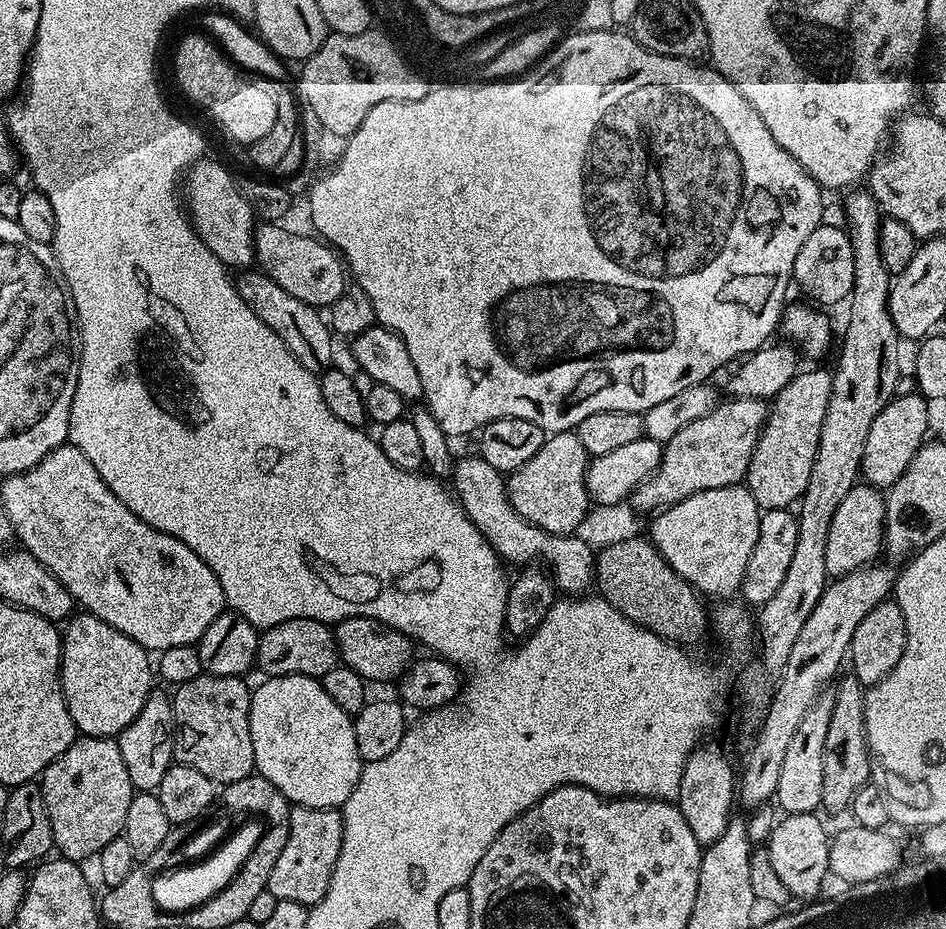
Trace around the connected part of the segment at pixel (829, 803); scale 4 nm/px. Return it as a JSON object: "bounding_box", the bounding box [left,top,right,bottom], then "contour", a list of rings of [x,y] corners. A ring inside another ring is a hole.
{"bounding_box":[822,675,872,808],"contour":[[[845,675],[844,681],[839,681],[840,688],[835,689],[836,701],[834,714],[830,714],[830,730],[826,734],[826,747],[822,750],[822,805],[827,808],[844,808],[851,805],[854,794],[862,790],[862,786],[872,778],[868,739],[864,733],[864,694],[865,689],[856,681],[855,676]]]}

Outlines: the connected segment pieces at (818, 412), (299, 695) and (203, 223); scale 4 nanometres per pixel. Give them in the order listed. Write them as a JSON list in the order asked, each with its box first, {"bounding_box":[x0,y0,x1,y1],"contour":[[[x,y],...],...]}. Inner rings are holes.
[{"bounding_box":[746,366,832,510],"contour":[[[812,366],[809,372],[804,370],[797,371],[794,377],[786,386],[782,386],[782,390],[776,396],[772,397],[768,410],[768,421],[764,423],[762,434],[758,438],[758,442],[754,446],[754,454],[750,458],[750,466],[748,467],[748,475],[746,477],[746,486],[750,490],[750,494],[754,494],[756,504],[761,510],[770,508],[787,508],[791,509],[803,497],[806,486],[810,482],[810,470],[814,470],[814,458],[818,454],[818,442],[822,438],[822,426],[826,422],[826,406],[830,406],[830,394],[832,393],[832,372],[829,369],[820,368],[824,366]]]},{"bounding_box":[248,676,362,809],"contour":[[[269,676],[261,679],[261,684],[255,685],[252,692],[252,701],[250,702],[250,714],[248,721],[250,722],[250,738],[254,742],[254,762],[256,763],[255,771],[267,778],[270,782],[274,782],[274,786],[278,786],[278,790],[293,805],[301,808],[335,808],[339,809],[346,802],[346,798],[350,798],[350,794],[354,790],[354,786],[360,777],[362,761],[358,754],[358,742],[354,742],[354,726],[352,725],[353,717],[346,714],[346,710],[342,710],[342,706],[334,703],[334,698],[330,698],[330,694],[326,694],[326,690],[321,686],[319,679],[314,676]]]},{"bounding_box":[182,158,257,269],"contour":[[[201,158],[192,165],[182,188],[182,200],[186,205],[188,219],[198,238],[210,246],[225,268],[251,269],[256,258],[257,216],[239,189],[237,177],[231,176],[218,161],[208,159]]]}]

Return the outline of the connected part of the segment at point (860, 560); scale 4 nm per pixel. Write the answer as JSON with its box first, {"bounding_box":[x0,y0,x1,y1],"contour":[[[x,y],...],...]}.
{"bounding_box":[826,482,886,577],"contour":[[[867,482],[857,483],[856,487],[838,502],[834,519],[830,521],[830,534],[826,538],[826,570],[829,577],[845,576],[859,568],[866,568],[881,555],[884,546],[884,519],[886,506],[885,493],[873,488]]]}

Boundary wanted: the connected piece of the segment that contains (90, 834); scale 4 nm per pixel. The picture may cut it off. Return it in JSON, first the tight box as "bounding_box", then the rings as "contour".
{"bounding_box":[38,736,134,862],"contour":[[[80,736],[73,740],[66,751],[58,754],[58,758],[54,758],[54,762],[44,768],[38,783],[53,832],[54,848],[63,859],[85,862],[91,856],[92,859],[99,857],[102,846],[106,846],[106,842],[114,842],[114,838],[123,833],[134,789],[130,774],[126,774],[126,762],[122,762],[122,750],[115,739]]]}

